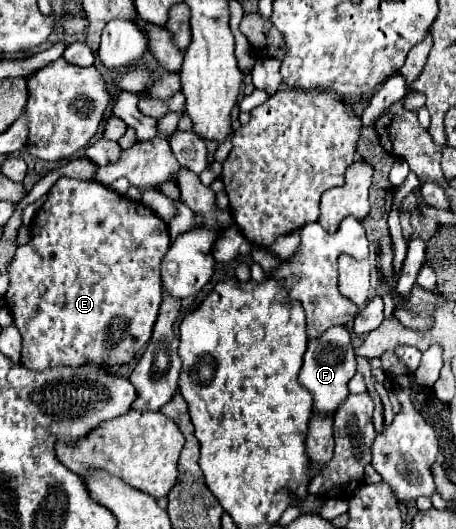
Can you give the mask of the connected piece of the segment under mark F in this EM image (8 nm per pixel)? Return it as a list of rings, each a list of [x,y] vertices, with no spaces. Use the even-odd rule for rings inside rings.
[[[332,326],[328,328],[320,338],[308,340],[308,350],[304,354],[304,364],[300,370],[298,382],[312,394],[314,398],[314,410],[312,414],[328,416],[332,418],[340,404],[346,400],[348,382],[356,374],[356,356],[350,342],[350,332],[346,326]]]

